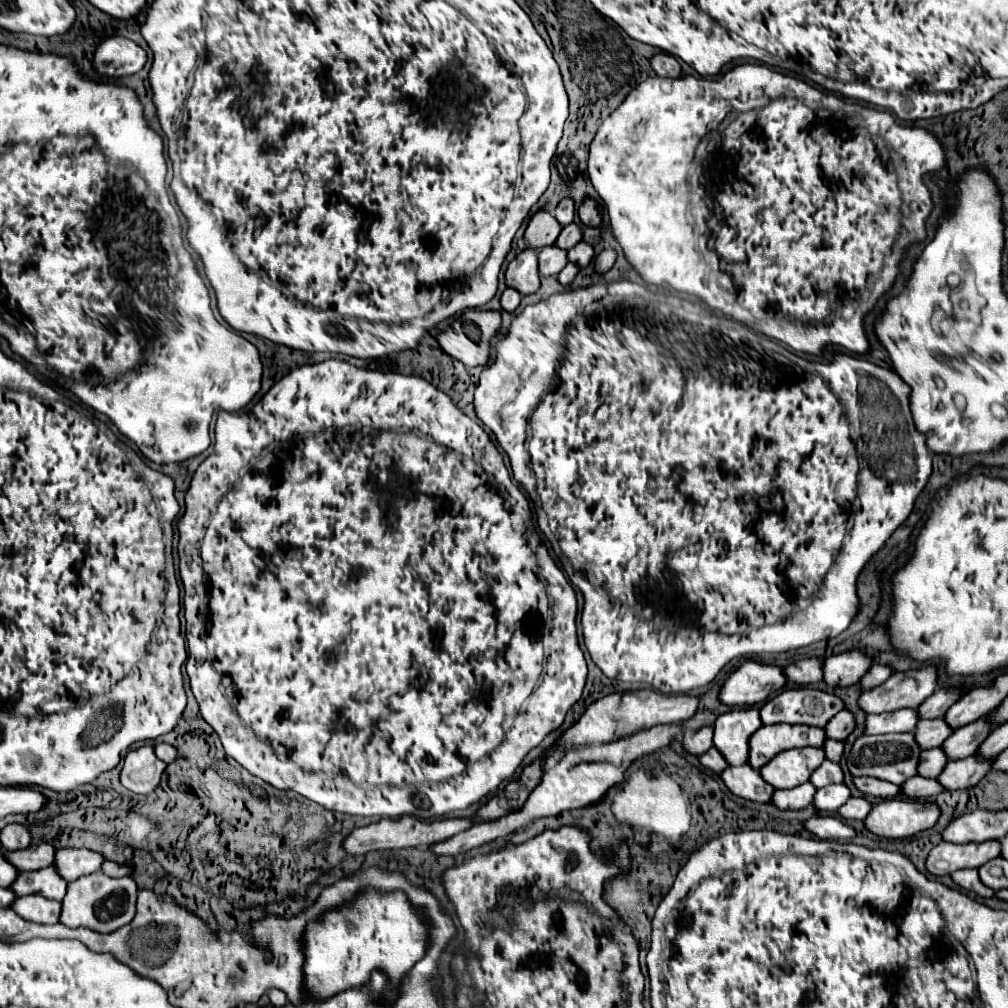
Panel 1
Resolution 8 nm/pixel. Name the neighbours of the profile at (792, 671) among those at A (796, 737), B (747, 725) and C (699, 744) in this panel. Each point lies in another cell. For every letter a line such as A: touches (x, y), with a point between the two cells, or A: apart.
A: apart
B: apart
C: apart

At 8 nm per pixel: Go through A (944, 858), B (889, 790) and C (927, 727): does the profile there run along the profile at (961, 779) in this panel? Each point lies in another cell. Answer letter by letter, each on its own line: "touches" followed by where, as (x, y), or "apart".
A: apart
B: apart
C: apart

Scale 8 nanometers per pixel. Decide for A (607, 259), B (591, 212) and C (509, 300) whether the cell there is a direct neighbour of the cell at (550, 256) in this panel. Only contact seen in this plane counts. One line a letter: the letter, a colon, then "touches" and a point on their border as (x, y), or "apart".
A: apart
B: apart
C: apart

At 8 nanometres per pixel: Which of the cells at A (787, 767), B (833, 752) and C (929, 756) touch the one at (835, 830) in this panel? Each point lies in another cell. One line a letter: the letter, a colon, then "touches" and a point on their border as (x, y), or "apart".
A: apart
B: apart
C: apart

